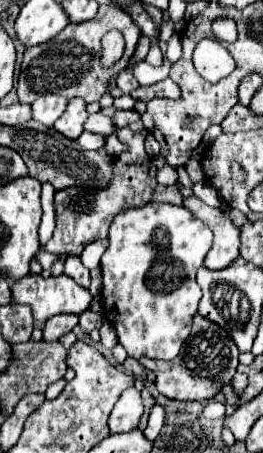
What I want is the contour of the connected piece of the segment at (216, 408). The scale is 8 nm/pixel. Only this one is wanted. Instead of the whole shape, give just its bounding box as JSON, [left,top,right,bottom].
[203,401,226,420]

